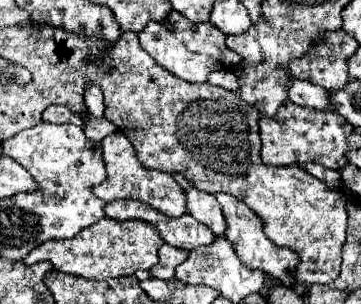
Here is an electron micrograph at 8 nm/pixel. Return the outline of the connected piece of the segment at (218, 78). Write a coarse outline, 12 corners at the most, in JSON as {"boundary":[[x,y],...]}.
{"boundary":[[213,71],[207,83],[227,91],[239,89],[231,71]]}

